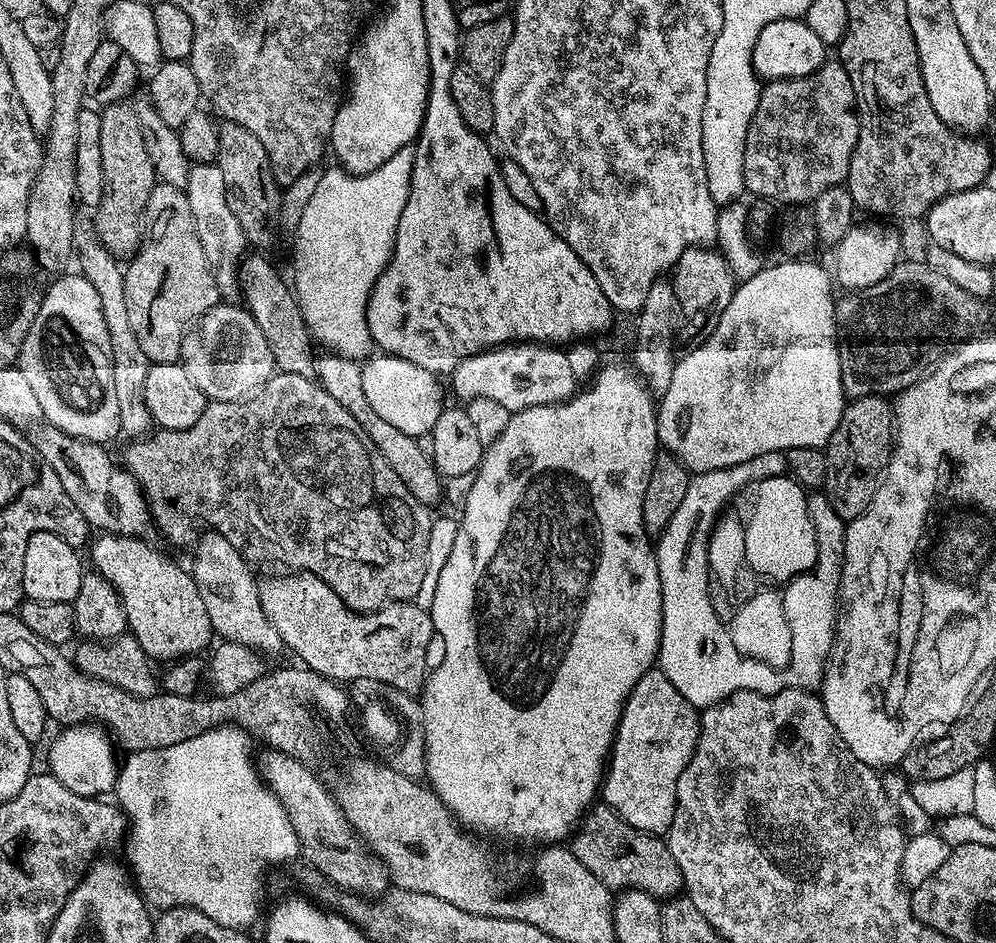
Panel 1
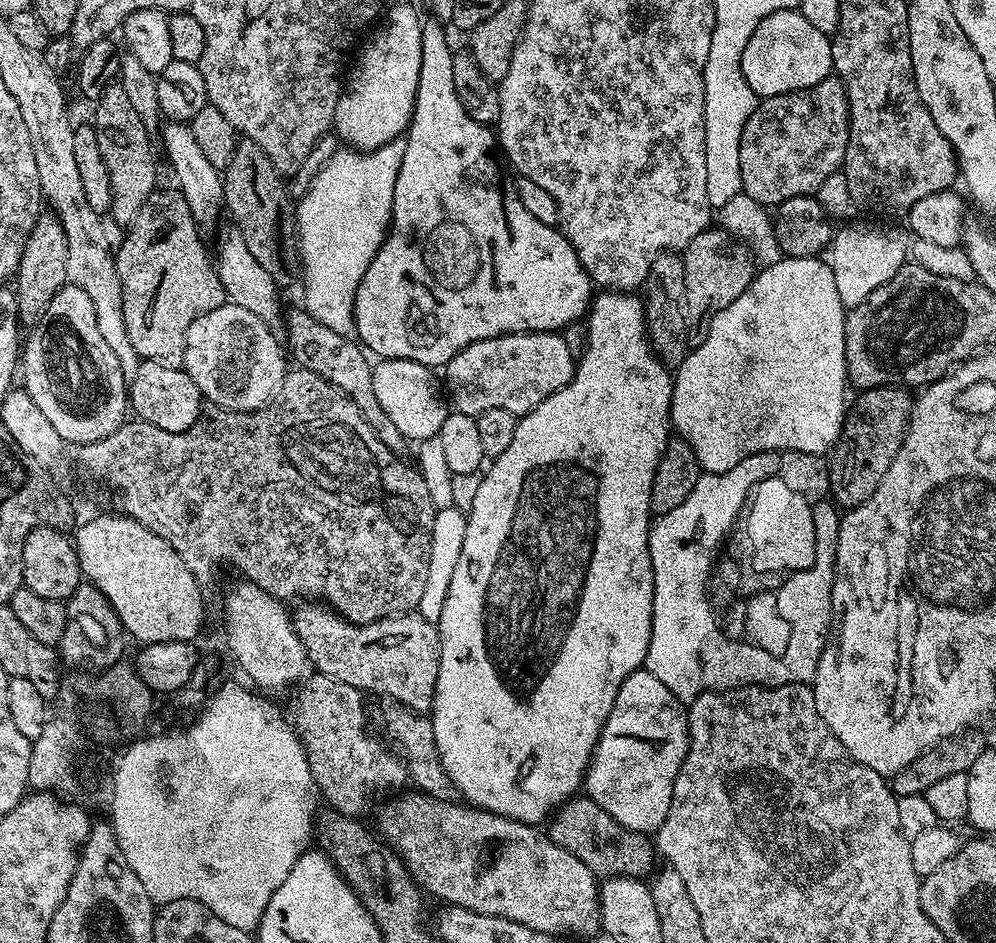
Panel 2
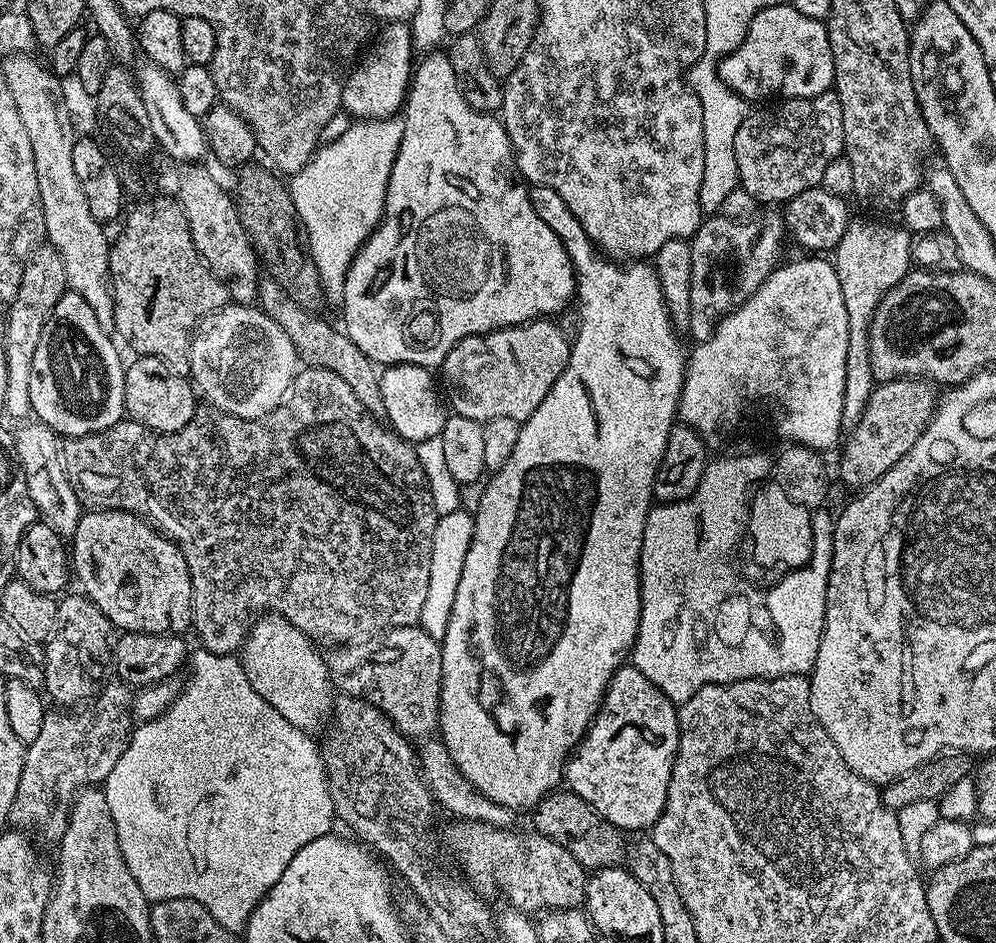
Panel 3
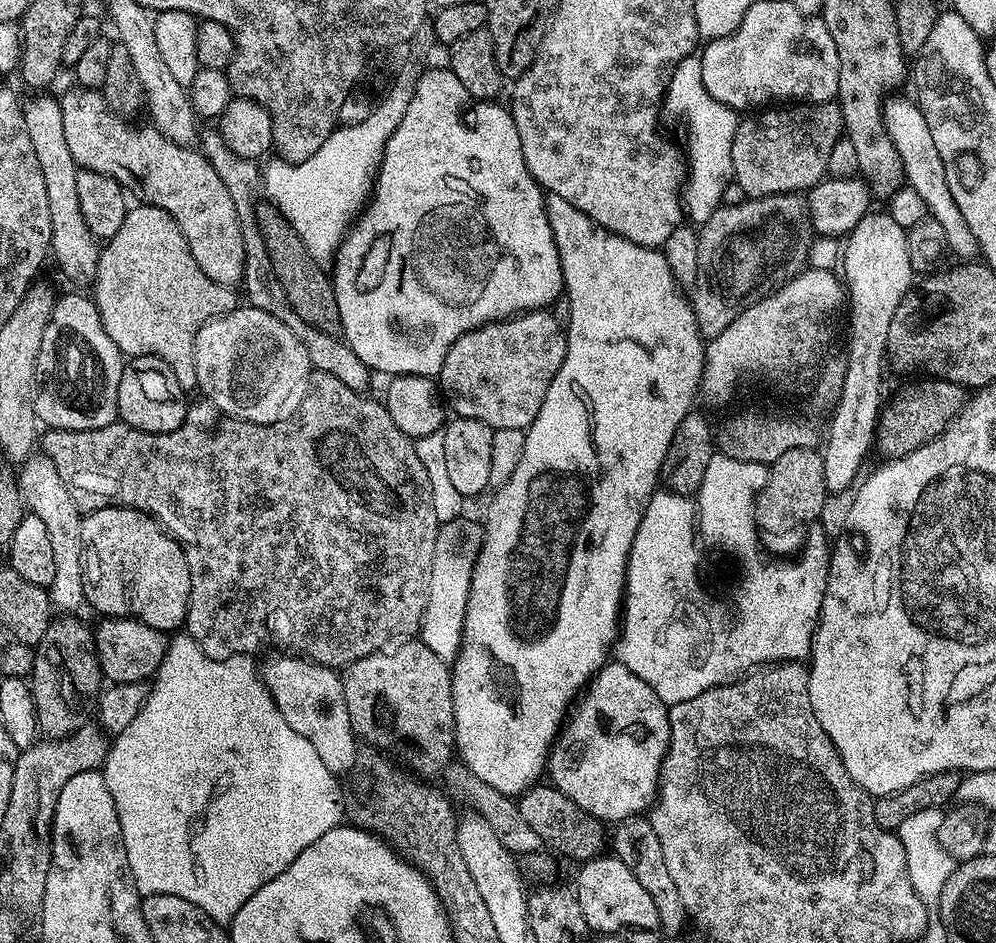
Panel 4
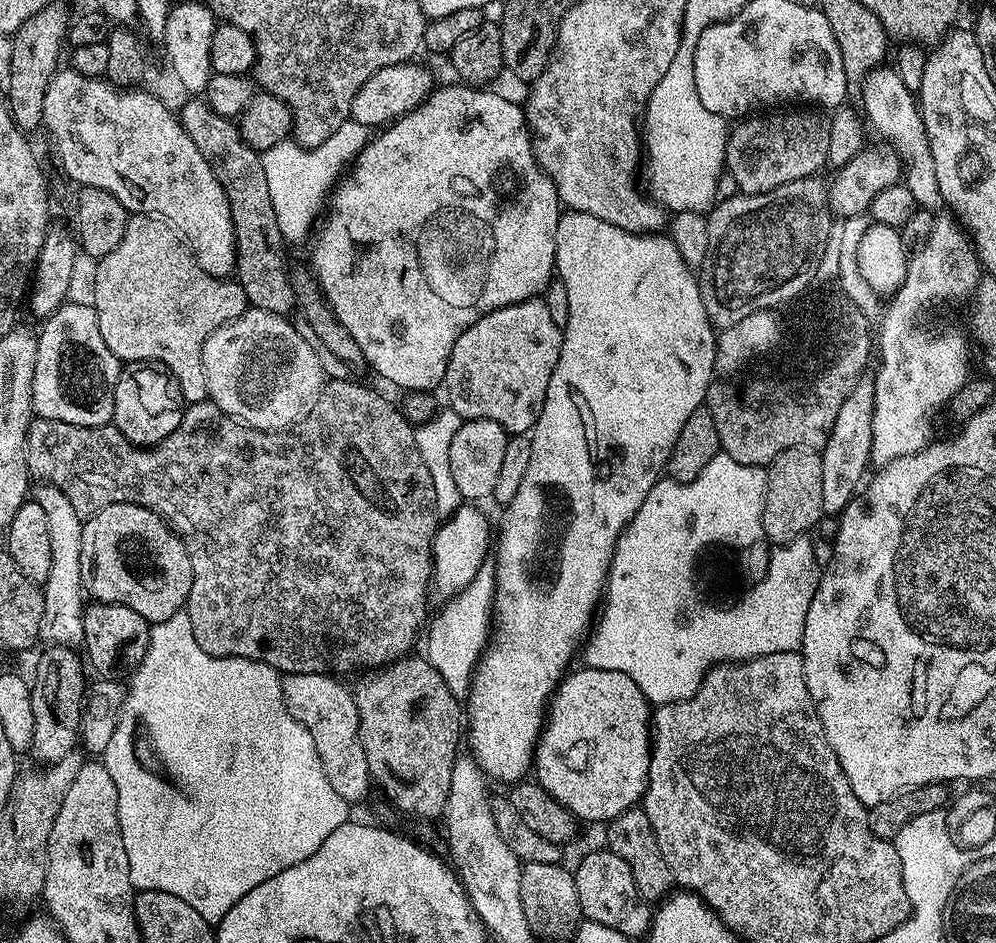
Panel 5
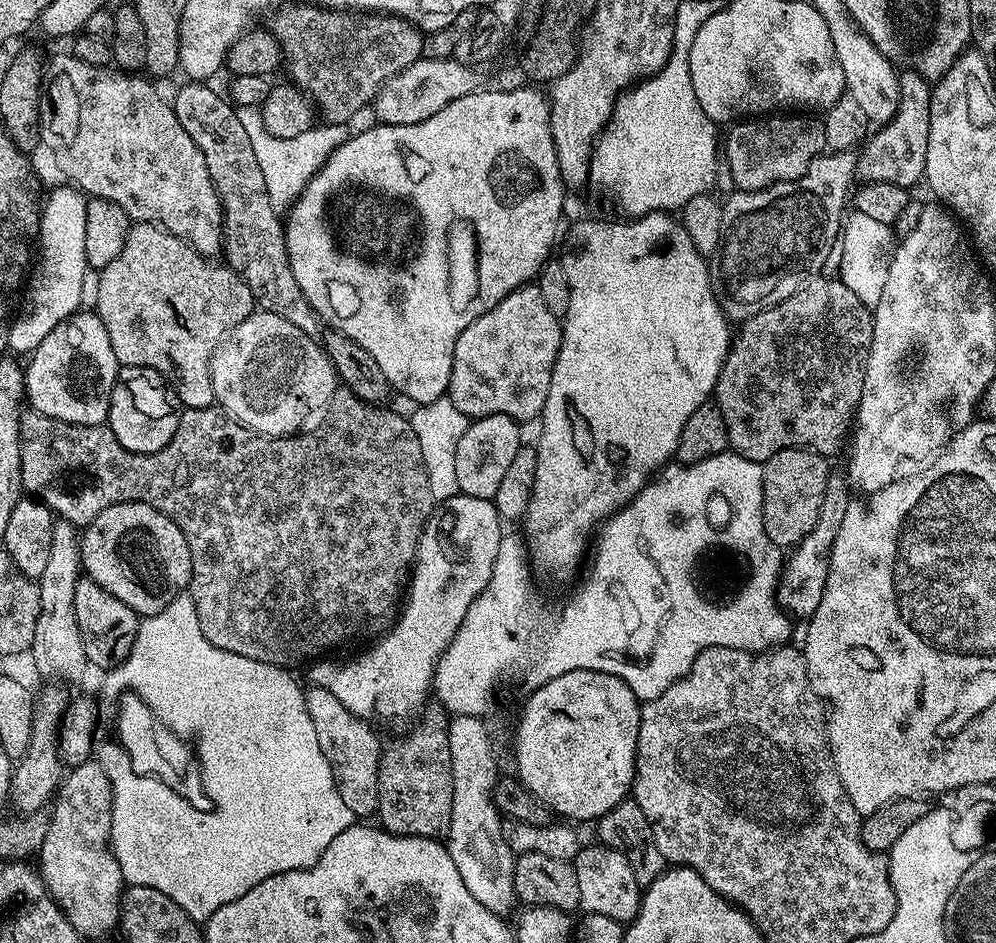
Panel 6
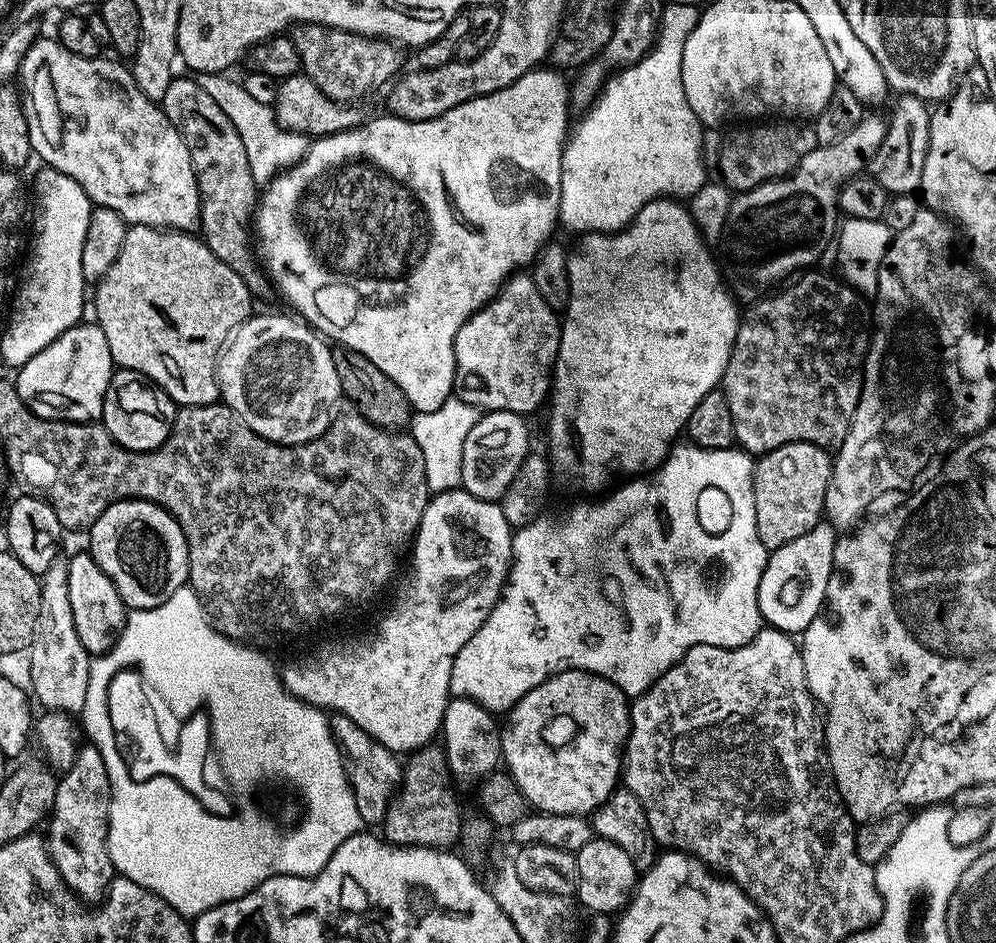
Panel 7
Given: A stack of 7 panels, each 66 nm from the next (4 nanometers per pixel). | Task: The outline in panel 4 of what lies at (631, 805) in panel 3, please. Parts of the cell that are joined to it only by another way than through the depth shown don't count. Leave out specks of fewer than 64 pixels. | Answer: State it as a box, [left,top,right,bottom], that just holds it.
[546,662,670,822]

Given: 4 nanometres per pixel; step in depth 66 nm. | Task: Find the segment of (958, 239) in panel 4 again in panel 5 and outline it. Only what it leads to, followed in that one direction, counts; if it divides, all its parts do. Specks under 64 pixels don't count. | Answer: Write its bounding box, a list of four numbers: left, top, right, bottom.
[862,66,942,210]

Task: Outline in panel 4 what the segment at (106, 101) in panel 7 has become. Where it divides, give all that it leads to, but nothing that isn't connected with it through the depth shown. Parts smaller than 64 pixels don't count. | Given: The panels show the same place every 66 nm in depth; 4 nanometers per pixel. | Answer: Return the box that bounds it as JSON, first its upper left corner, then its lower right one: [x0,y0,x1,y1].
[59,90,244,289]

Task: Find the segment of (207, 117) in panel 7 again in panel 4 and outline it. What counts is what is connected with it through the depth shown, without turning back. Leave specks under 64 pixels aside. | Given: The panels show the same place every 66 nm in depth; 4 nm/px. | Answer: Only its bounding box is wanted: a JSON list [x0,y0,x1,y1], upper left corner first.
[198,127,292,321]

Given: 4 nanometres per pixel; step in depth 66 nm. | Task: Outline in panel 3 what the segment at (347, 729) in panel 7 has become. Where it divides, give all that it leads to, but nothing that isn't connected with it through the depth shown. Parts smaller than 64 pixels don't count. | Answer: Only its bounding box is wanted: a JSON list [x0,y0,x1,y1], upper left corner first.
[242,614,334,734]

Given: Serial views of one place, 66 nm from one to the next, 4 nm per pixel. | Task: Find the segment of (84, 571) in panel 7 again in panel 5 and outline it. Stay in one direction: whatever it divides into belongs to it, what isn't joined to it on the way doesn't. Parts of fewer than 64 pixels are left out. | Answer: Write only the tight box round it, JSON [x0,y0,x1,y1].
[82,602,150,678]

